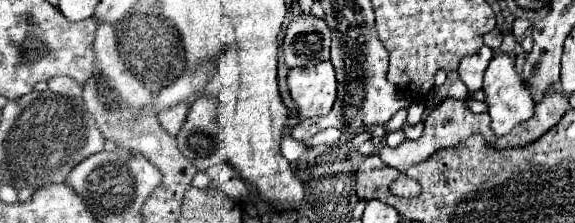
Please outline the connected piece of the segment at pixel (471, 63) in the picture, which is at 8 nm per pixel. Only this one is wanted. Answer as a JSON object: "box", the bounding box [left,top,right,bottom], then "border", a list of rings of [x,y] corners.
{"box":[459,46,493,92],"border":[[[481,46],[479,52],[475,52],[473,56],[465,56],[465,58],[461,60],[459,76],[461,76],[461,80],[467,84],[469,92],[475,92],[475,90],[481,88],[485,68],[487,68],[487,64],[491,62],[491,58],[493,58],[493,50],[487,48],[487,46]]]}

